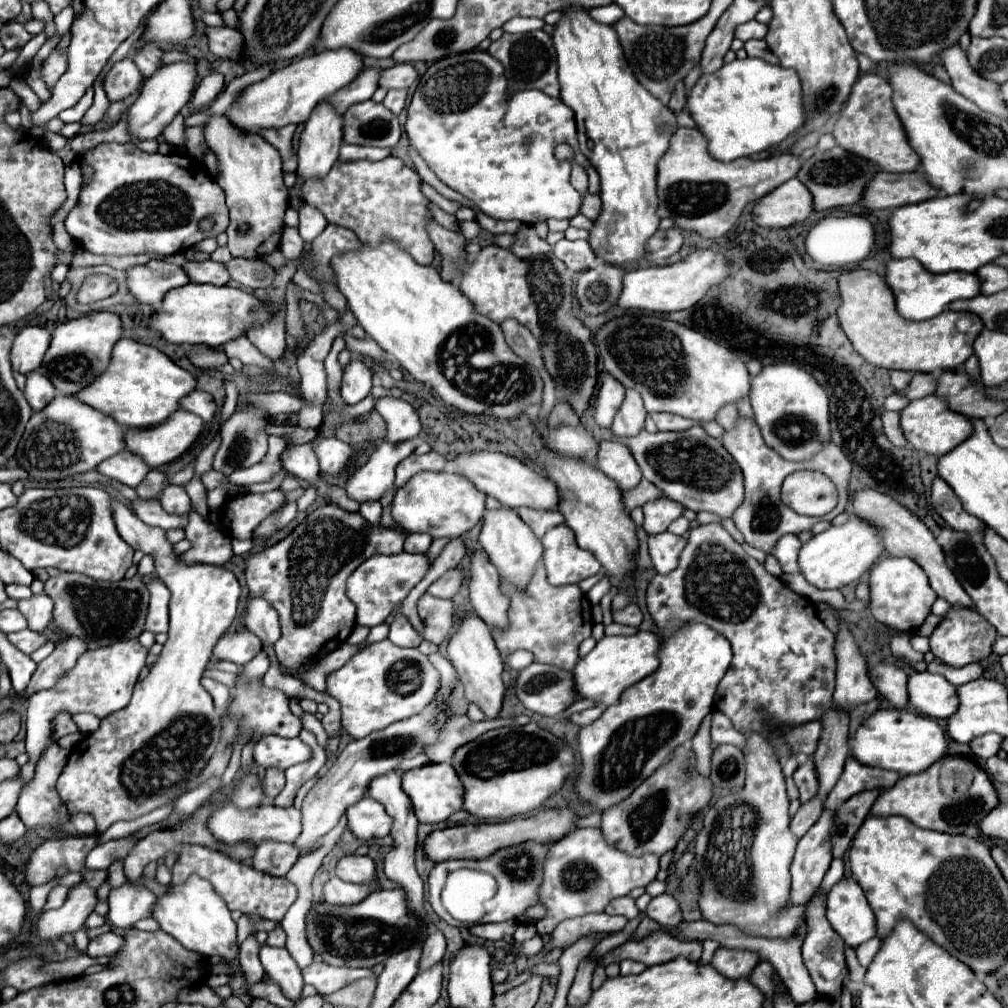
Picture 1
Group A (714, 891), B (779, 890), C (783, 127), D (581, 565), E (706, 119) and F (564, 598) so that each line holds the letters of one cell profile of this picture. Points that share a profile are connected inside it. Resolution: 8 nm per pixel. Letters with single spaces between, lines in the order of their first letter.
A B
C E
D
F

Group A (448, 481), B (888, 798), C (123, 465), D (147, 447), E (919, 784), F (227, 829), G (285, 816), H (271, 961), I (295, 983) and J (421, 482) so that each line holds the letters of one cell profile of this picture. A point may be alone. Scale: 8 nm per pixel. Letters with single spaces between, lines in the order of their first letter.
A J
B E
C
D
F G
H I

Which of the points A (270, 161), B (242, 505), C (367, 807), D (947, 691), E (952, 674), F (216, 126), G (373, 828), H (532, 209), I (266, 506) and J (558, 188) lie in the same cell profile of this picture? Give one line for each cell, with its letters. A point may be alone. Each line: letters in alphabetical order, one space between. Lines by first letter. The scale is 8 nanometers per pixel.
A F
B I
C G
D
E
H J

